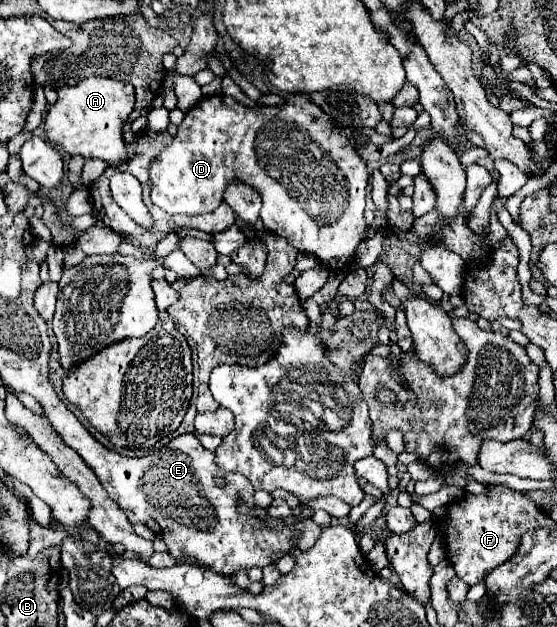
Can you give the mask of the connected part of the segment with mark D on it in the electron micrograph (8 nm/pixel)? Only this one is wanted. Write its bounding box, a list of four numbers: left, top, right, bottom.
[148,94,368,270]

